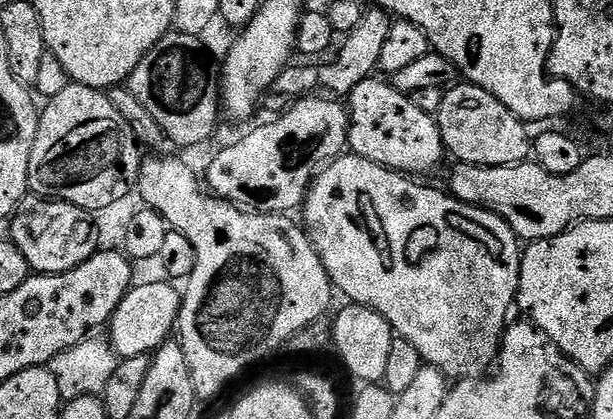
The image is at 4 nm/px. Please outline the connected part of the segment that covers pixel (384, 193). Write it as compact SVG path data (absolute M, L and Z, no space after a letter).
M343 154L326 165L314 177L314 183L310 185L310 190L306 193L304 207L300 212L300 215L306 219L304 231L309 236L312 246L328 274L331 285L337 291L339 288L347 296L345 299L349 303L376 310L376 314L383 316L401 339L412 342L412 346L416 346L416 350L420 350L425 363L436 366L436 370L440 370L447 378L453 378L455 381L478 378L485 373L482 371L486 367L489 369L495 363L498 346L502 342L502 334L508 327L506 315L509 314L510 308L512 312L516 304L518 275L522 265L520 241L518 235L508 226L508 222L501 220L496 213L490 212L487 208L477 208L471 204L465 204L445 191L442 193L437 192L434 188L425 188L424 185L417 184L414 180L417 179L400 172L394 172L376 162L368 162L368 158Z

